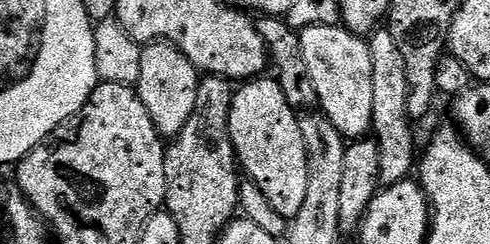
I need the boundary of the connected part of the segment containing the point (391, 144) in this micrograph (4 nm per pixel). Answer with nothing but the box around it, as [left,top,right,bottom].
[368,29,416,187]

